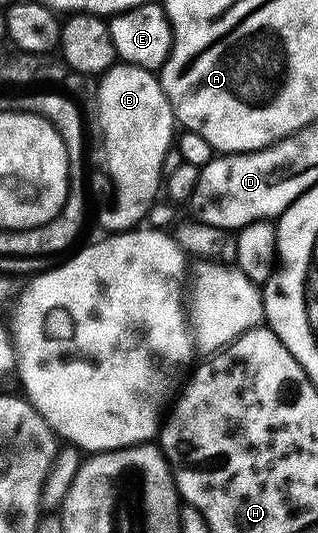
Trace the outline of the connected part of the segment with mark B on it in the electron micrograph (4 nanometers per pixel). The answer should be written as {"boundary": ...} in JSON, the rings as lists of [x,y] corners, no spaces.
{"boundary":[[[116,62],[98,77],[99,93],[95,104],[99,107],[99,128],[103,131],[103,152],[107,155],[107,172],[111,175],[111,184],[115,187],[115,208],[103,212],[99,220],[108,229],[108,233],[126,232],[142,225],[161,192],[162,159],[173,148],[173,137],[177,132],[175,113],[167,101],[167,95],[159,77],[152,69]]]}

